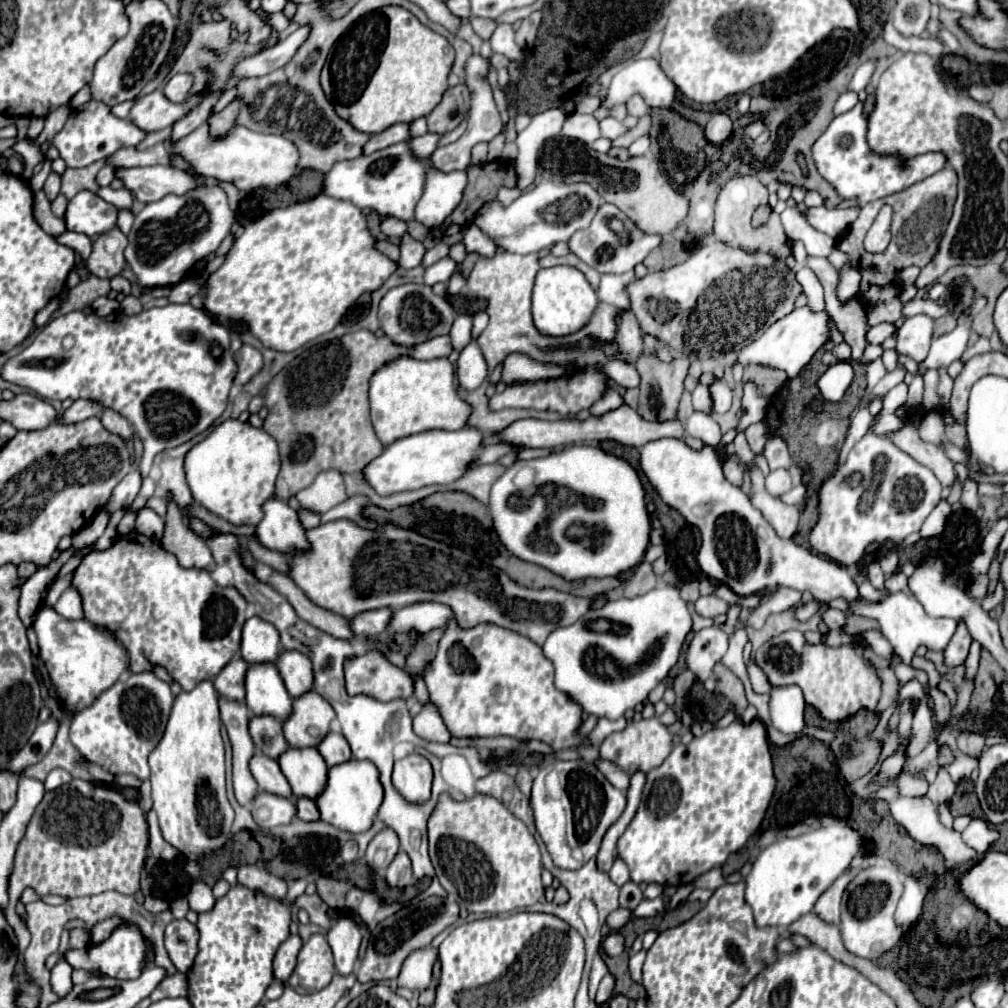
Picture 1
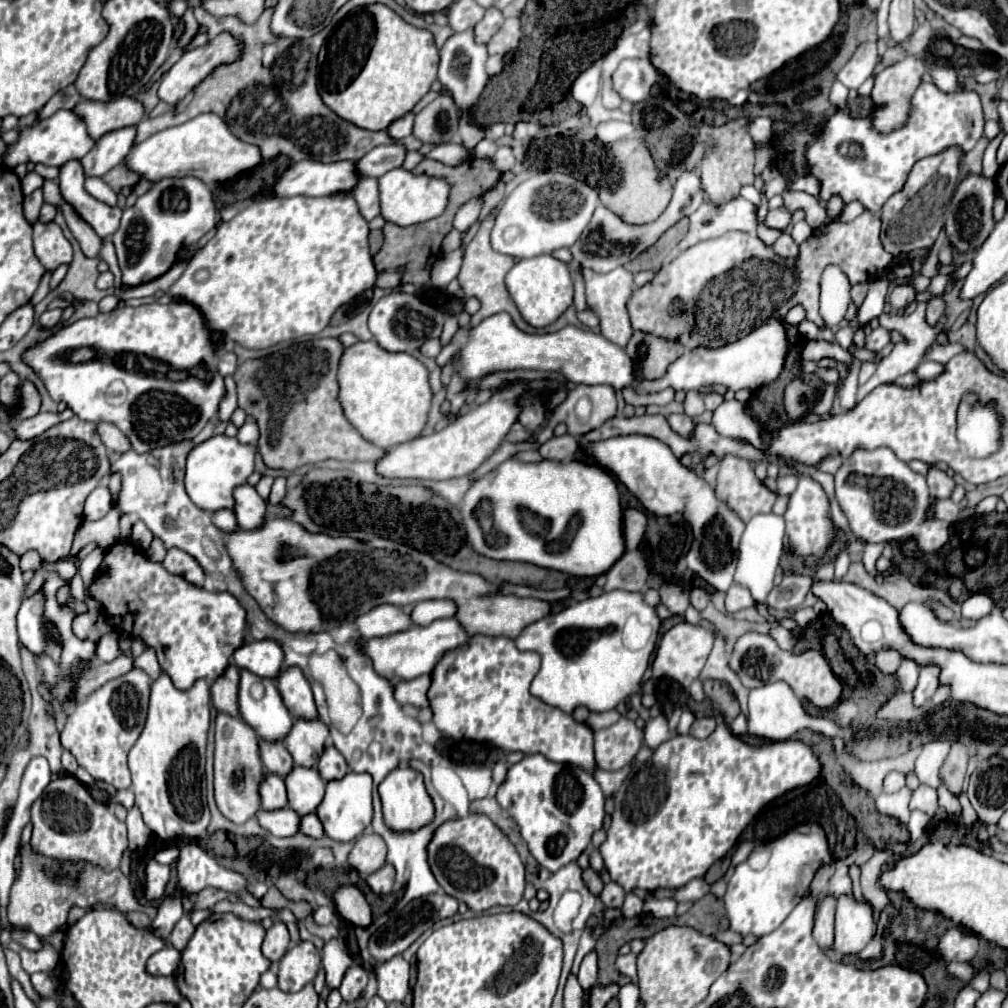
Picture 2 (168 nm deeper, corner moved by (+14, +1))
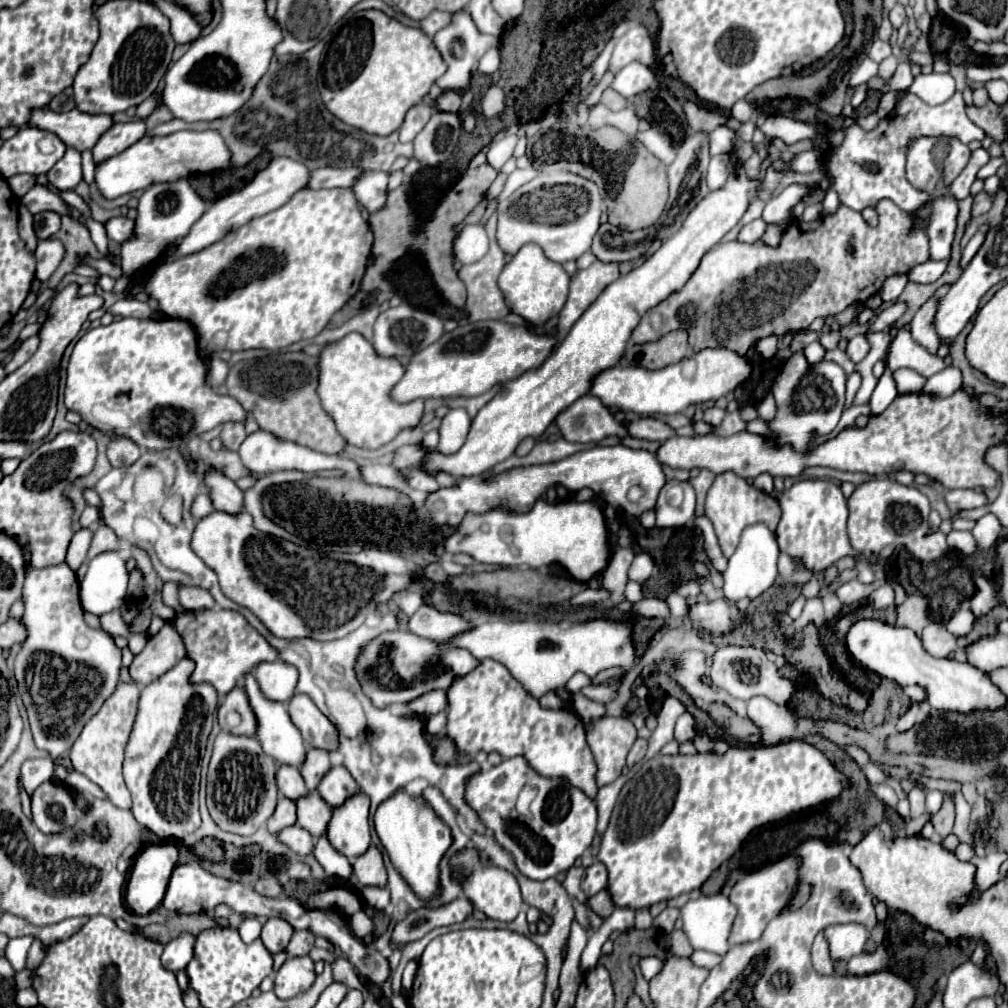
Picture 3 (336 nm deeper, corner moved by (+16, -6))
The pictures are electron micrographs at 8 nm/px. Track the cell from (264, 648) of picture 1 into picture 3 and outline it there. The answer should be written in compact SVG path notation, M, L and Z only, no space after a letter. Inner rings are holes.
M282 660L274 662L260 662L254 668L254 676L260 684L260 690L266 698L288 702L296 690L298 682L298 670Z

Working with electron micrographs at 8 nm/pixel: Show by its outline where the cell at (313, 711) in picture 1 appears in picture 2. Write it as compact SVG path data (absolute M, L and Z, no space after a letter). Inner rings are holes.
M296 719L294 727L284 739L284 745L298 767L316 767L322 751L326 749L328 733L328 727L318 719Z

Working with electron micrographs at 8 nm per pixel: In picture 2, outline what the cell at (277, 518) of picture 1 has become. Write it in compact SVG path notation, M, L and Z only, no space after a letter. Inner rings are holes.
M238 485L234 489L232 511L236 515L236 523L240 529L256 529L264 521L266 503L252 485Z

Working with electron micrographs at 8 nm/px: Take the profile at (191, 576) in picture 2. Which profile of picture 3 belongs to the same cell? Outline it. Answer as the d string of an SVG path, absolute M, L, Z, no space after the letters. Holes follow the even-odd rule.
M180 586L180 606L186 610L214 608L214 598L208 590L198 586Z

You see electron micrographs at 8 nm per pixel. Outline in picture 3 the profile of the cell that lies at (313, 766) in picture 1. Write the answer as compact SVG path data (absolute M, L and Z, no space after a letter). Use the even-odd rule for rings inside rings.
M310 790L308 794L296 800L296 816L298 816L296 824L308 830L314 838L326 834L326 824L330 814L332 814L332 806L328 806L324 798L320 798L318 790Z

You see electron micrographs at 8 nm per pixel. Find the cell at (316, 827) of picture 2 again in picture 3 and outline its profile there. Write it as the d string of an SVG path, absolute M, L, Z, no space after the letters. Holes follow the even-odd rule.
M320 836L320 838L316 840L314 856L316 856L316 860L322 864L322 868L326 870L328 876L350 878L352 866L350 866L350 862L348 862L348 858L342 856L340 852L336 852L336 850L332 848L332 844L328 842L326 836Z

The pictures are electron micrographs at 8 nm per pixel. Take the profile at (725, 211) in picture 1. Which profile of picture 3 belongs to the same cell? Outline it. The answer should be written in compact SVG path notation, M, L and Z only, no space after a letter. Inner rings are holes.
M684 102L684 112L688 118L688 124L692 128L692 132L704 132L704 134L712 134L712 130L716 130L718 126L726 124L726 118L714 112L706 112L704 108L700 108L694 102Z

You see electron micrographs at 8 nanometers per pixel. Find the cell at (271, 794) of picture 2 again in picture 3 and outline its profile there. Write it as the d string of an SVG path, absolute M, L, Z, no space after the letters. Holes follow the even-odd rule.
M280 798L274 814L268 818L266 826L272 834L278 834L282 828L292 826L296 822L296 804L290 798Z

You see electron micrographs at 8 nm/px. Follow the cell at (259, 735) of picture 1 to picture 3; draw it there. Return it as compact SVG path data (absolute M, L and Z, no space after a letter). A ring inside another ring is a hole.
M288 764L278 766L276 784L278 784L278 792L286 798L292 798L292 800L296 800L308 792L304 778L296 766L288 766Z

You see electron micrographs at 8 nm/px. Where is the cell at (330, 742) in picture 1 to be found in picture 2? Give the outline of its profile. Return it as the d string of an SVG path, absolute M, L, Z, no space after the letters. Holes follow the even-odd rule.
M328 745L320 757L318 771L320 771L322 779L328 783L330 779L342 779L342 775L348 773L348 765L346 765L346 759L342 757L342 753L336 747Z

